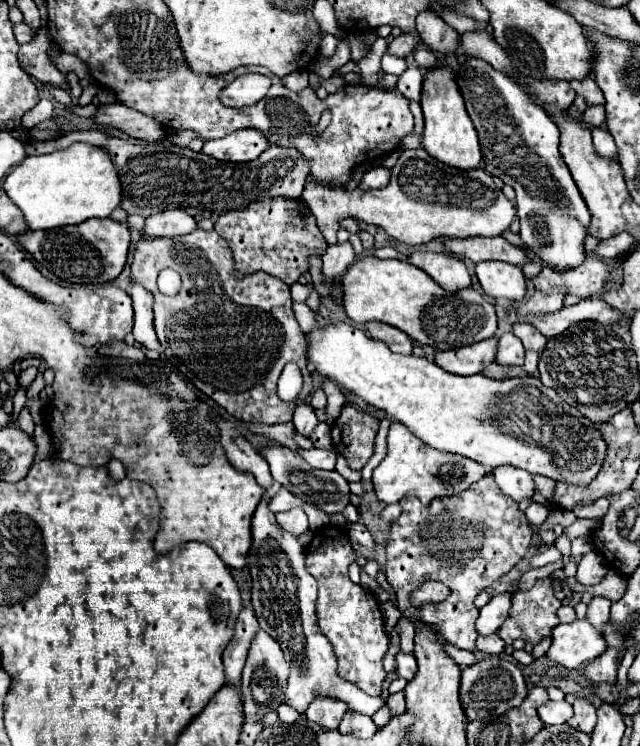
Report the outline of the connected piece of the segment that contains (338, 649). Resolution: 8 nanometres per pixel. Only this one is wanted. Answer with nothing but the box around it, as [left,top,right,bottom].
[306,531,390,695]

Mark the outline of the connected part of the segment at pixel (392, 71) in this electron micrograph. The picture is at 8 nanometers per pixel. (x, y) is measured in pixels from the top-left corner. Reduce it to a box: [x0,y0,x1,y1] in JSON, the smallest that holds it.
[382,55,406,75]

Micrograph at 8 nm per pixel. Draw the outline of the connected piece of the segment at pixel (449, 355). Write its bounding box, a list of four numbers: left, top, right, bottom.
[434,337,498,375]

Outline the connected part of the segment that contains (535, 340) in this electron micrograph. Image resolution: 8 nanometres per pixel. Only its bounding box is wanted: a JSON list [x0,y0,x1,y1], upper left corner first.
[512,323,546,353]

